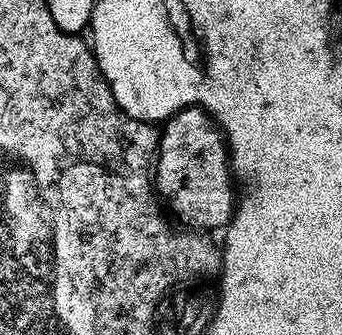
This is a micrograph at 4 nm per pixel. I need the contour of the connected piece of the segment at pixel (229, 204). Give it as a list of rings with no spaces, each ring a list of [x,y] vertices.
[[[187,107],[162,124],[153,182],[166,210],[172,216],[175,214],[184,228],[215,233],[218,227],[219,230],[226,228],[231,222],[237,187],[233,182],[227,141],[219,124],[202,107]]]

